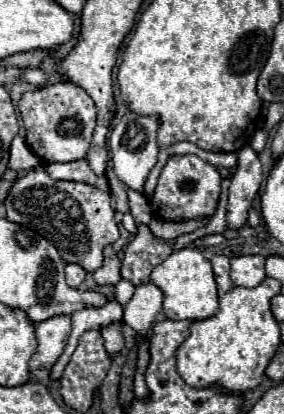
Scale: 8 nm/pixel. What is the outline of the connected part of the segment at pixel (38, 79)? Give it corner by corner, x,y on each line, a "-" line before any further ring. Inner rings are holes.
26,68
26,72
24,72
22,78
24,78
26,82
30,82
30,84
35,86
43,85
47,80
44,70
40,70
40,68
34,68
34,70

